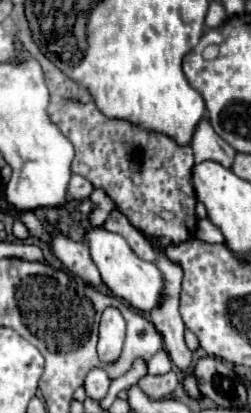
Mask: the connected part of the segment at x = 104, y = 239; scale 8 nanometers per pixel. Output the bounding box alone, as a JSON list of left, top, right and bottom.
[84,227,164,313]

